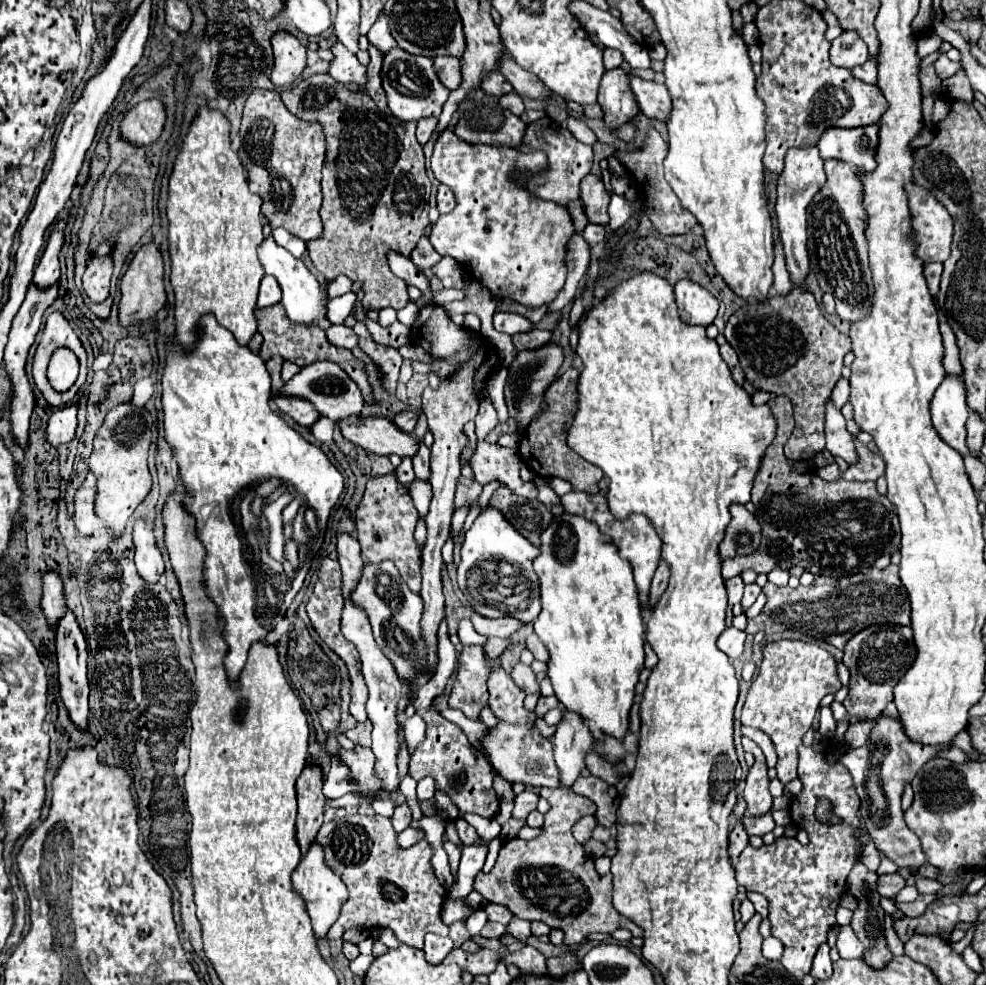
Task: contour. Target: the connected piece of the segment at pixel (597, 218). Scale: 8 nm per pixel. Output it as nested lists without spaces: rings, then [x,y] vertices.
[[[588,174],[580,184],[580,198],[584,202],[584,214],[586,214],[588,222],[606,226],[608,224],[610,194],[606,192],[604,182],[598,176]]]

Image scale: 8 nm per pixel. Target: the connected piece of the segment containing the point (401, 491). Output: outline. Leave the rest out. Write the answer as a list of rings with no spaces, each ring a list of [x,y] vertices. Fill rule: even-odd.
[[[394,474],[370,478],[366,492],[356,510],[358,540],[366,562],[378,564],[382,560],[394,560],[402,578],[408,582],[412,592],[420,592],[420,550],[414,540],[414,528],[418,522],[418,510],[408,496],[408,488],[396,482]]]

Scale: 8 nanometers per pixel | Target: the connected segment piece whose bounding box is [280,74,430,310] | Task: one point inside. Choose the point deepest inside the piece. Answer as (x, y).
(376, 192)

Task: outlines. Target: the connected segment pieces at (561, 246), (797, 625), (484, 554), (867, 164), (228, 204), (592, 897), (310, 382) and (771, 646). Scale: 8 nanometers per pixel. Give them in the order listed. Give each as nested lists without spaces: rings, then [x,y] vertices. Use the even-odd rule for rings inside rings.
[[[452,128],[444,130],[440,134],[440,138],[436,140],[436,146],[434,146],[434,154],[432,154],[432,172],[436,176],[438,182],[446,184],[448,188],[452,188],[452,192],[456,194],[456,208],[450,212],[450,214],[442,214],[434,226],[432,226],[432,236],[430,236],[430,242],[432,246],[442,254],[442,256],[452,256],[454,260],[458,260],[458,264],[474,278],[478,280],[482,286],[486,286],[496,298],[510,298],[518,304],[524,304],[528,308],[538,308],[538,306],[544,306],[544,304],[550,304],[558,292],[562,290],[564,286],[564,280],[566,280],[566,266],[564,266],[564,254],[566,254],[566,244],[568,244],[568,238],[574,234],[574,224],[570,220],[570,214],[564,206],[560,204],[554,204],[554,202],[544,202],[540,198],[534,198],[530,192],[526,192],[524,188],[518,188],[516,184],[510,182],[510,172],[518,168],[518,170],[530,170],[530,172],[540,172],[546,168],[546,156],[542,152],[530,152],[530,154],[520,154],[518,150],[514,148],[496,148],[496,146],[486,146],[486,144],[468,144],[464,140],[460,140]]]
[[[890,564],[886,570],[878,568],[866,568],[854,576],[846,578],[830,578],[830,576],[818,576],[812,586],[774,586],[766,584],[764,594],[768,596],[768,602],[764,610],[748,620],[746,632],[756,634],[776,634],[784,630],[798,630],[798,632],[810,632],[816,640],[826,640],[834,644],[836,648],[844,648],[844,644],[862,628],[868,628],[870,624],[910,624],[910,602],[908,594],[900,582],[898,566]]]
[[[484,508],[484,510],[480,512],[480,516],[476,518],[476,522],[472,524],[472,528],[470,528],[470,530],[466,532],[466,536],[464,536],[462,560],[460,560],[460,564],[458,564],[458,586],[460,586],[460,590],[464,592],[464,596],[468,598],[470,606],[472,606],[478,614],[482,614],[482,616],[486,616],[486,618],[498,618],[498,616],[512,614],[514,618],[524,620],[526,624],[532,623],[536,620],[536,616],[538,616],[541,611],[538,578],[536,578],[536,574],[534,574],[534,570],[532,570],[532,562],[534,562],[534,558],[538,556],[538,552],[540,552],[540,550],[538,550],[536,546],[532,546],[526,538],[522,538],[522,536],[506,522],[506,518],[502,516],[500,510],[496,510],[496,508]],[[486,560],[508,562],[508,564],[512,564],[512,566],[522,568],[522,572],[524,572],[526,578],[530,580],[530,598],[528,598],[526,608],[516,608],[514,612],[508,612],[508,610],[500,610],[500,608],[496,608],[496,606],[488,606],[488,604],[484,604],[484,602],[480,602],[478,592],[472,590],[472,568],[478,568],[480,562],[486,562]]]
[[[878,124],[860,128],[828,128],[818,140],[822,160],[844,160],[866,172],[876,168],[874,152],[878,150]]]
[[[200,108],[190,124],[188,134],[176,154],[172,174],[168,180],[168,244],[172,260],[172,286],[176,292],[176,338],[182,346],[196,342],[196,322],[200,316],[214,312],[216,320],[228,328],[240,344],[248,344],[256,332],[254,308],[258,298],[258,286],[264,276],[264,268],[258,262],[256,248],[264,240],[262,234],[262,198],[248,188],[244,166],[238,154],[230,146],[230,122],[214,108]],[[216,156],[226,156],[226,164],[218,164]]]
[[[540,788],[540,796],[548,800],[550,810],[544,814],[544,828],[534,840],[512,838],[506,840],[498,852],[492,872],[480,872],[474,880],[474,890],[488,902],[508,906],[508,910],[522,920],[540,920],[550,928],[564,932],[564,944],[580,944],[590,932],[614,932],[620,926],[640,938],[642,928],[632,920],[614,912],[610,874],[600,876],[594,870],[594,860],[586,856],[582,844],[572,836],[572,826],[586,814],[594,814],[594,802],[578,796],[570,788]]]
[[[314,362],[306,368],[300,368],[300,372],[294,374],[288,382],[284,382],[284,386],[278,392],[274,392],[272,398],[274,396],[298,396],[300,400],[308,400],[320,416],[326,416],[334,422],[350,414],[360,414],[364,406],[360,388],[354,384],[354,380],[350,380],[350,376],[346,376],[342,368],[338,368],[338,364],[332,362]]]
[[[776,640],[764,646],[758,676],[752,680],[742,708],[742,724],[758,728],[770,736],[778,754],[776,770],[782,784],[796,778],[798,746],[802,744],[802,736],[812,726],[820,700],[840,688],[842,684],[836,670],[836,658],[818,644],[802,640]]]

